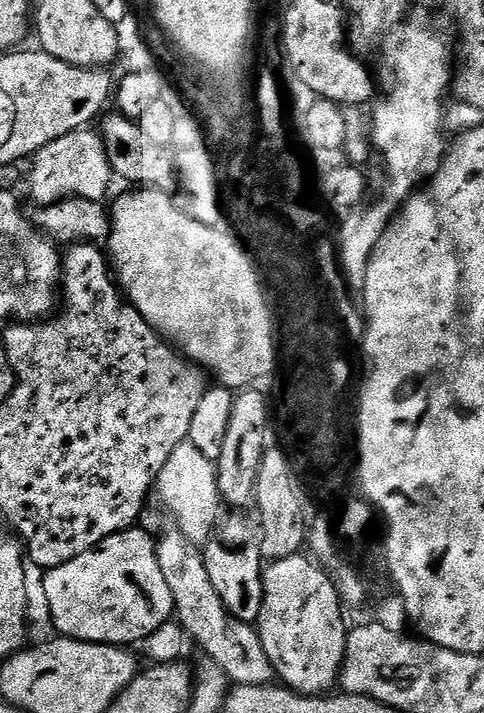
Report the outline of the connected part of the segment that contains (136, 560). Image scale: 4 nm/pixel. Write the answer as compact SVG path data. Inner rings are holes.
M137 526L128 528L124 532L115 532L92 551L62 566L45 571L44 580L47 601L50 602L50 614L55 631L61 637L69 640L85 640L87 644L136 646L173 619L172 591L170 586L166 586L162 566L158 566L157 541L154 536L152 540L151 534L143 532L142 528Z

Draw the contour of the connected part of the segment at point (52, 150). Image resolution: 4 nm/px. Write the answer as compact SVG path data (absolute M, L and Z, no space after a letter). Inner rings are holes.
M79 128L76 132L62 138L54 138L36 155L31 157L32 173L28 176L28 188L32 191L32 200L39 206L61 204L63 200L103 201L108 187L114 181L112 163L108 161L104 137L99 131Z

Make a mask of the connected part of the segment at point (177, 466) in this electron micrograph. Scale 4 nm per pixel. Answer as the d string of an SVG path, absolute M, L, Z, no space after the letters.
M191 442L182 443L176 447L174 454L170 454L170 458L166 458L166 466L162 466L154 484L158 492L160 488L161 502L176 519L175 527L193 544L203 545L213 535L221 519L222 501L216 481L216 461L206 458L206 454L202 454L202 450Z

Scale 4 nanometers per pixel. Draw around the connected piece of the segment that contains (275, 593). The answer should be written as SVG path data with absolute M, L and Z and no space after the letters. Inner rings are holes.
M297 554L295 556L287 556L281 560L273 560L263 569L264 582L264 601L262 602L260 619L258 621L258 631L260 633L260 641L262 642L262 650L266 650L266 658L270 658L272 663L272 671L277 677L280 676L285 685L291 691L301 693L305 696L319 696L321 694L328 694L337 687L340 678L340 668L344 664L344 651L348 645L348 632L344 628L344 612L340 609L342 605L342 596L338 591L337 585L334 583L331 575L315 559L307 560L304 554Z

